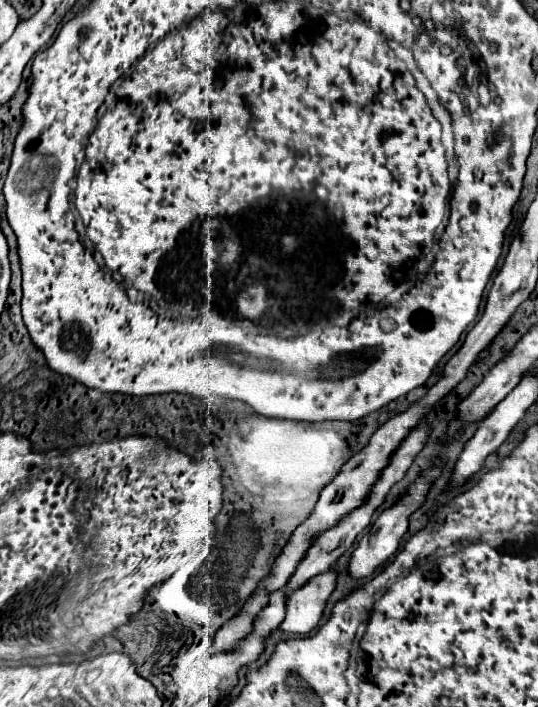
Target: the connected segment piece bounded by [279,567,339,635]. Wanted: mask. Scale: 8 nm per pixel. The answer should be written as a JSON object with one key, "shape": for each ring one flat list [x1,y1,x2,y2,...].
{"shape":[[331,567,329,571,319,573,313,579,309,579,305,585,293,591,287,591,285,593,287,615,279,627,291,633,299,633,299,635,309,633,319,623,323,607,329,595,337,587,337,577,339,577,339,571]]}

